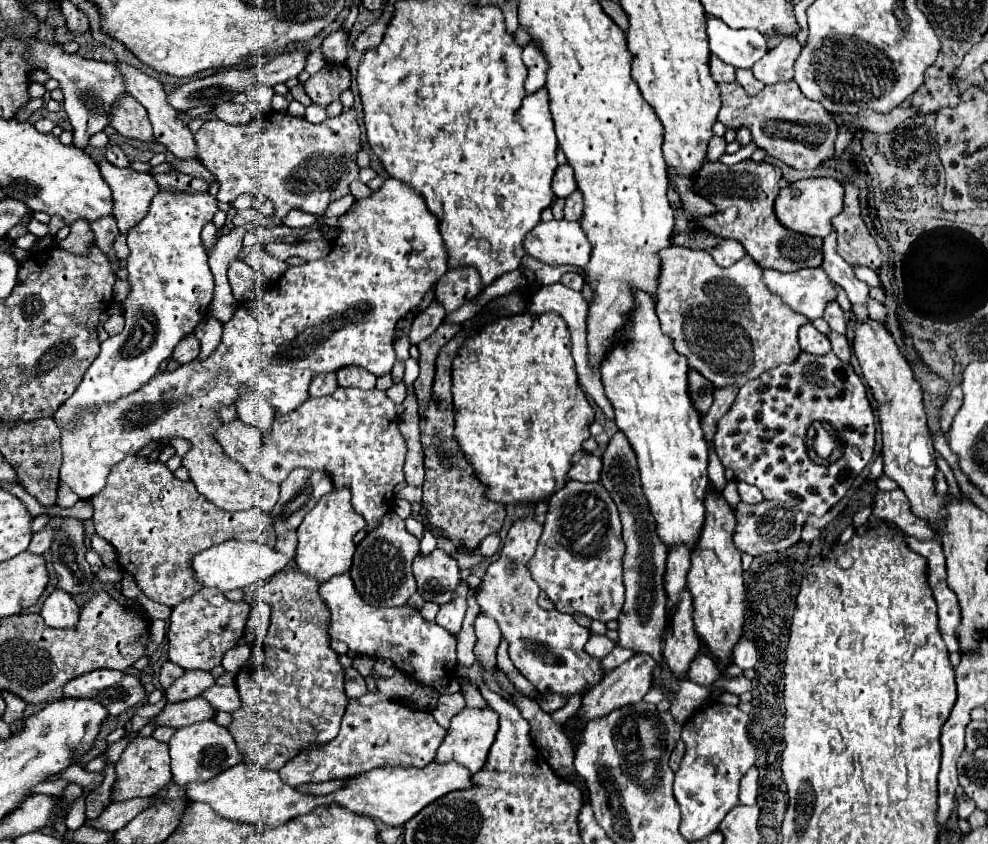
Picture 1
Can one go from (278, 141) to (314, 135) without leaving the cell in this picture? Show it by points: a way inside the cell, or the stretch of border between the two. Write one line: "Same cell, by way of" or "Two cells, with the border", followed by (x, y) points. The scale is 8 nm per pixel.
Same cell, by way of (287, 129)

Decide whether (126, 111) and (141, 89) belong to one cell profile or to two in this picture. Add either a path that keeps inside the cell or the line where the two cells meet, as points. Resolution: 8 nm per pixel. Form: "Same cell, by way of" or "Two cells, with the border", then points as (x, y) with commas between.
Two cells, with the border (127, 94), (132, 95), (138, 103), (141, 103), (146, 108), (156, 141)

